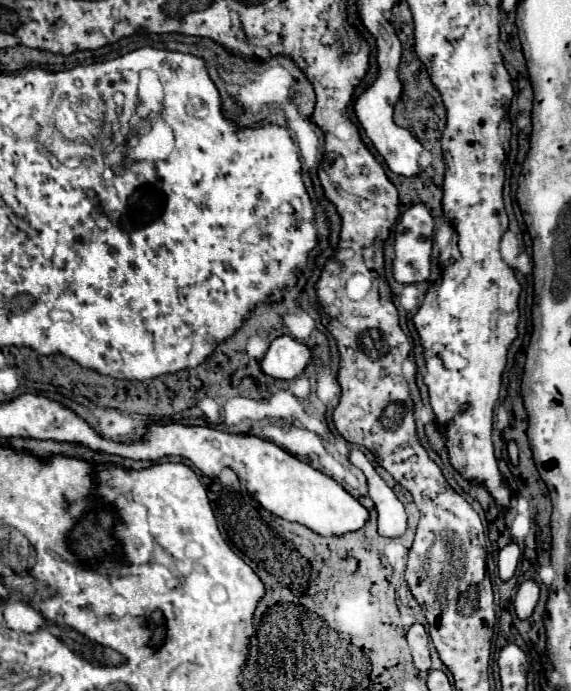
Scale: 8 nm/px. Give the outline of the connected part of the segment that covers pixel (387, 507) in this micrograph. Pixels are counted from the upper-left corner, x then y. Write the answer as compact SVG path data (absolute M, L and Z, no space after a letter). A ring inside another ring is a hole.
M354 448L350 452L350 462L358 466L366 480L368 480L368 492L376 492L376 512L378 512L378 532L382 536L400 536L406 530L406 512L402 502L396 498L396 494L386 486L386 482L376 474L370 460Z

